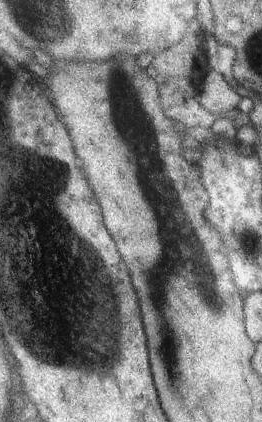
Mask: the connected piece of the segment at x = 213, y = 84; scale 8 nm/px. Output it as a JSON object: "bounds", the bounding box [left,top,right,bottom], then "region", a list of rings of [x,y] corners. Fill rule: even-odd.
{"bounds":[199,70,245,118],"region":[[[208,70],[205,76],[203,94],[199,98],[199,100],[203,100],[203,104],[209,104],[209,109],[214,114],[217,112],[218,118],[224,117],[227,112],[239,108],[241,97],[245,94],[244,91],[235,90],[222,73]]]}

